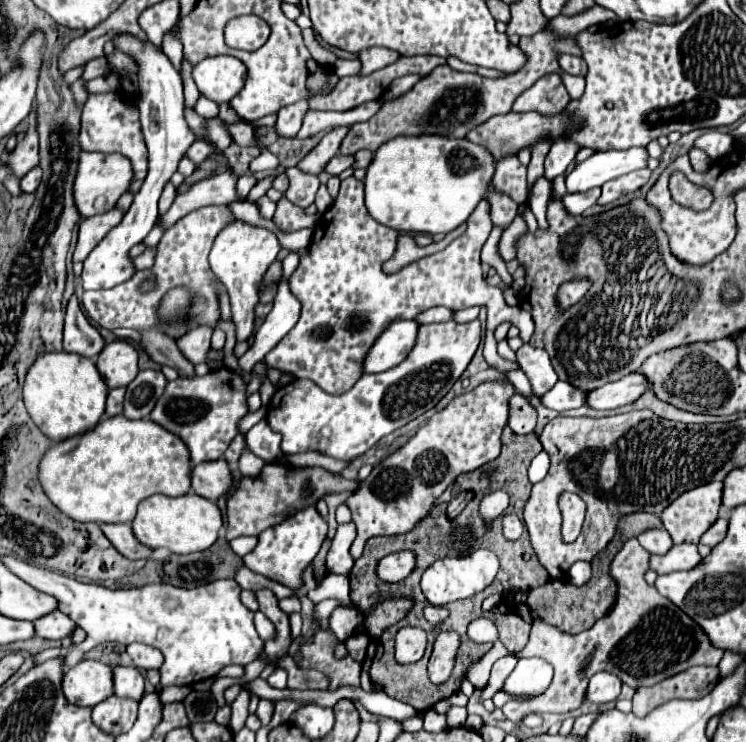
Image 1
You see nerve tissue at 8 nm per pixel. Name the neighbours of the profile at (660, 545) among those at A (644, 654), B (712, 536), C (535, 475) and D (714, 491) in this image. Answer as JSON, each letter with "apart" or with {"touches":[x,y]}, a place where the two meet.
{"A":{"touches":[643,546]},"B":"apart","C":"apart","D":{"touches":[668,534]}}

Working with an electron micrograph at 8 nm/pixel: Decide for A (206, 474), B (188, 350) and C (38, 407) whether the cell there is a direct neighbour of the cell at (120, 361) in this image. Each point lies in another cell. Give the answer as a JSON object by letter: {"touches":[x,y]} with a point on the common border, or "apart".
{"A":"apart","B":"apart","C":{"touches":[101,376]}}

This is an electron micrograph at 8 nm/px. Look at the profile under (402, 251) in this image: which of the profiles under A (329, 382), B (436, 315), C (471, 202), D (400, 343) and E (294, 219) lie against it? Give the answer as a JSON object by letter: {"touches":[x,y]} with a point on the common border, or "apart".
{"A":{"touches":[419,258]},"B":"apart","C":{"touches":[455,228]},"D":"apart","E":"apart"}

